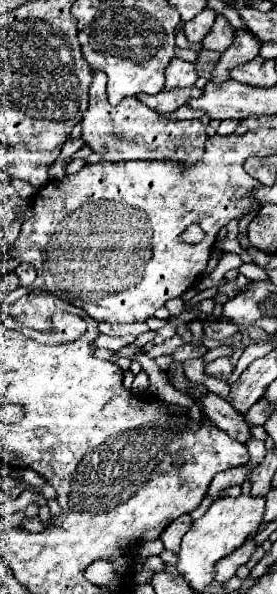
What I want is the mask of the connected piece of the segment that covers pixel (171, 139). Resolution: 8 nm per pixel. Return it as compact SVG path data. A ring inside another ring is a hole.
M93 72L93 82L89 88L89 108L83 114L83 140L85 144L101 154L103 160L121 162L121 160L177 160L183 168L195 166L205 152L207 132L201 120L181 120L171 122L161 118L155 110L141 104L137 98L121 100L117 106L111 106L105 94L107 76L103 72Z

